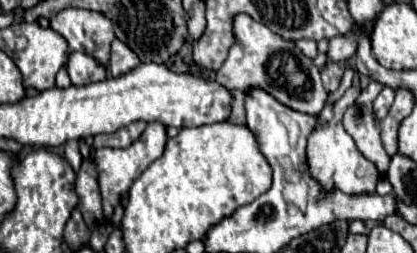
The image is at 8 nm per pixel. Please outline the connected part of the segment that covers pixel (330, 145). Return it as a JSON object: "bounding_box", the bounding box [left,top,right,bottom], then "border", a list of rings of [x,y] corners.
{"bounding_box":[308,87,380,193],"border":[[[350,87],[334,103],[334,117],[332,117],[332,121],[328,121],[324,125],[318,125],[310,133],[310,137],[308,137],[308,165],[310,165],[310,173],[326,189],[338,187],[344,193],[374,193],[376,191],[376,183],[380,179],[378,169],[358,151],[354,139],[342,127],[342,115],[348,109],[348,105],[352,105],[358,99],[358,95],[360,95],[360,89]]]}

